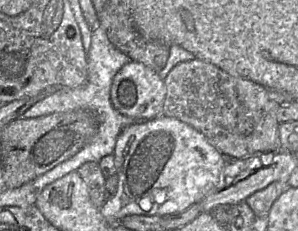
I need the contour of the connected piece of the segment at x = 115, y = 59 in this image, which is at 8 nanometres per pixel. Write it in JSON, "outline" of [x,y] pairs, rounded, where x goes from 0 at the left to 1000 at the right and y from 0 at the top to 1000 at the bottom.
{"outline":[[[329,117],[309,143],[305,199],[292,229],[292,351],[282,368],[255,381],[208,377],[185,403],[158,416],[97,468],[74,511],[124,511],[191,485],[225,485],[248,476],[295,476],[319,502],[339,502],[352,515],[372,515],[379,528],[406,537],[403,554],[423,554],[433,541],[460,532],[440,506],[419,502],[396,485],[376,455],[369,403],[379,338],[389,316],[440,255],[413,225],[396,216],[362,169],[352,134]]]}

